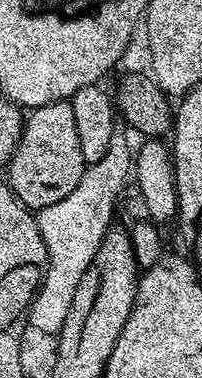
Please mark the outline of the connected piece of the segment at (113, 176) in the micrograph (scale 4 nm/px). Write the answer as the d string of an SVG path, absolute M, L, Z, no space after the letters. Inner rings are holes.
M119 122L111 134L111 146L107 156L97 162L88 163L75 191L56 204L38 211L37 226L47 245L48 268L37 290L32 305L27 311L28 325L60 333L67 318L77 286L96 256L106 234L112 227L117 200L131 176L135 162L133 146L128 143L131 132L127 124ZM129 135L129 136L128 136Z

